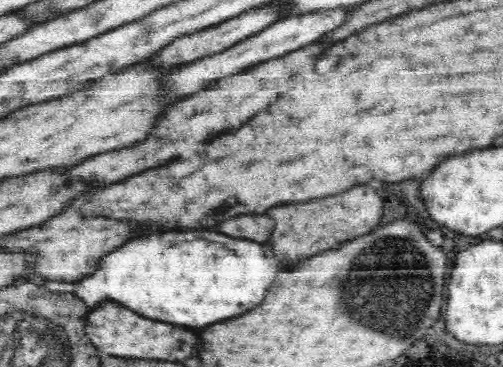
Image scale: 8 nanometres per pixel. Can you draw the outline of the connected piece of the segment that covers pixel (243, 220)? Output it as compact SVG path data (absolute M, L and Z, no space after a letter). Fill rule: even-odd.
M243 214L235 216L217 226L219 232L233 238L247 238L255 242L265 242L275 228L275 222L265 214Z

